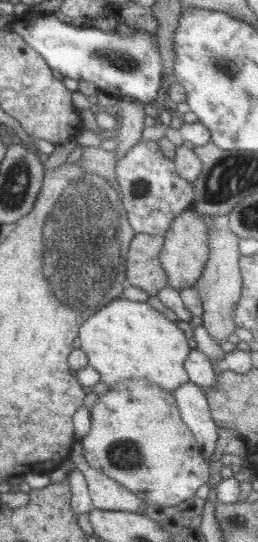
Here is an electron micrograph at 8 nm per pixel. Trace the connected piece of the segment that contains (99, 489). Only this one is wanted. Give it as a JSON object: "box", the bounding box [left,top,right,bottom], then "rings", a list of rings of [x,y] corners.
{"box":[69,441,148,513],"rings":[[[80,441],[73,444],[69,459],[73,461],[76,469],[83,472],[95,508],[105,511],[146,513],[148,504],[144,499],[137,497],[114,479],[88,465]]]}

